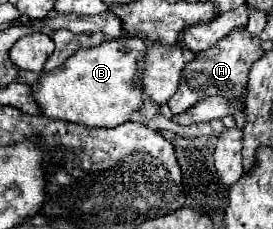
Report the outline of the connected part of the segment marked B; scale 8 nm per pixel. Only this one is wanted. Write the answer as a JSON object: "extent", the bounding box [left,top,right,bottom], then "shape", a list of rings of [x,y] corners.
{"extent":[33,38,145,128],"shape":[[[145,38],[107,40],[95,48],[81,48],[59,70],[47,72],[39,84],[33,86],[33,96],[49,118],[67,120],[73,124],[97,128],[119,126],[137,112],[145,94],[141,94],[141,68],[145,68]]]}

